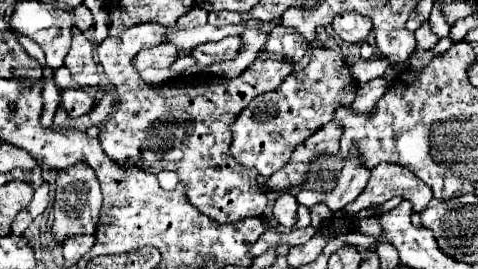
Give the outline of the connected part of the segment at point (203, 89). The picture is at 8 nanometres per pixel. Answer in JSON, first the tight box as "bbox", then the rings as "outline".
{"bbox":[98,22,292,224],"outline":[[[144,22],[144,24],[136,24],[128,28],[120,36],[114,36],[114,38],[108,36],[98,46],[100,64],[110,84],[116,90],[116,112],[100,126],[100,136],[98,136],[100,144],[104,152],[120,166],[136,166],[152,174],[158,174],[160,170],[174,170],[186,188],[186,196],[190,198],[190,204],[198,208],[202,214],[206,214],[208,218],[216,220],[218,224],[230,224],[230,222],[238,222],[250,216],[260,216],[266,208],[266,194],[262,194],[260,190],[258,170],[240,168],[240,164],[232,160],[230,124],[232,120],[236,120],[242,108],[250,104],[254,96],[260,96],[268,90],[276,90],[284,82],[284,78],[292,72],[292,64],[284,60],[282,62],[254,60],[254,64],[238,78],[224,80],[224,78],[210,76],[210,74],[198,74],[198,76],[172,80],[162,86],[150,86],[138,78],[138,72],[132,70],[132,60],[142,49],[166,42],[166,34],[170,30],[172,28]]]}

